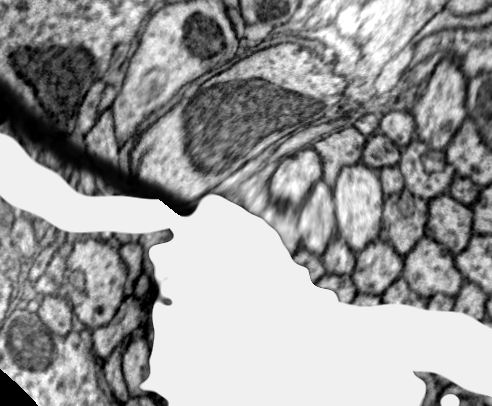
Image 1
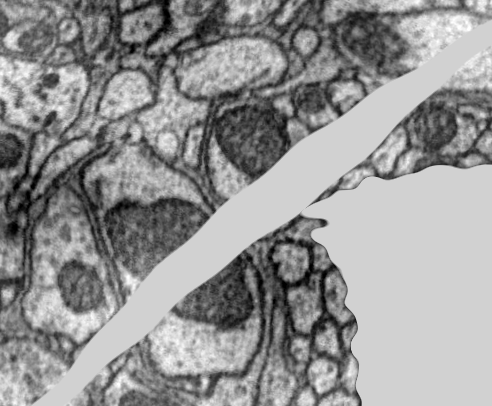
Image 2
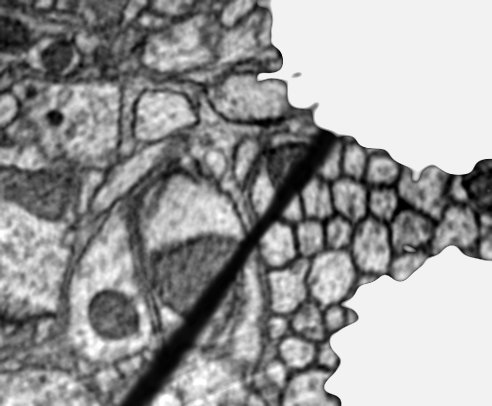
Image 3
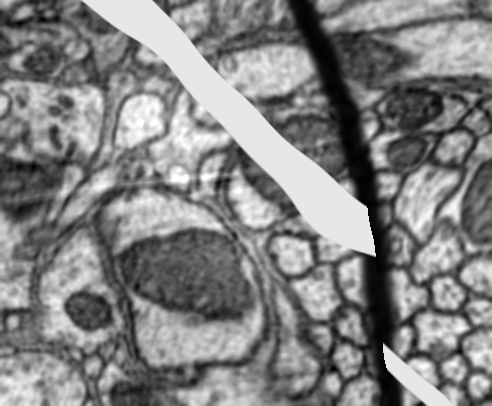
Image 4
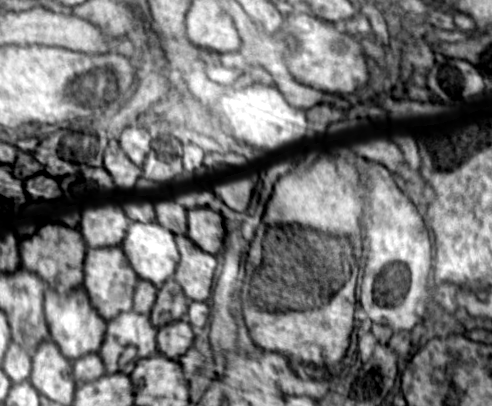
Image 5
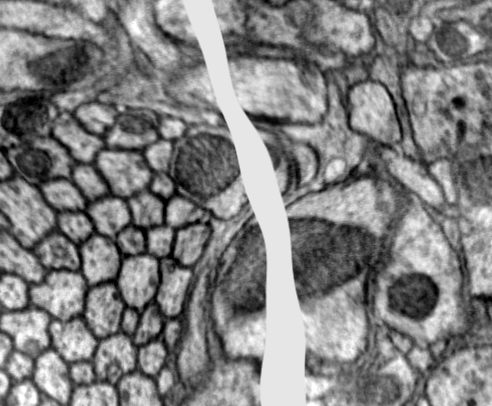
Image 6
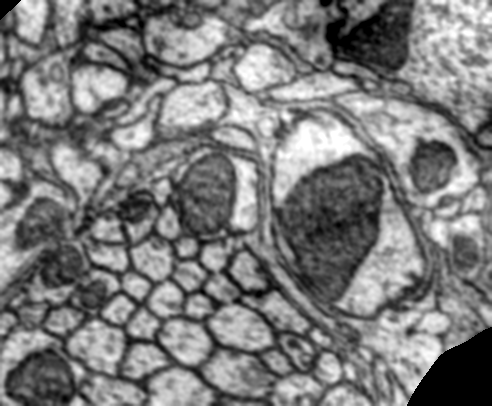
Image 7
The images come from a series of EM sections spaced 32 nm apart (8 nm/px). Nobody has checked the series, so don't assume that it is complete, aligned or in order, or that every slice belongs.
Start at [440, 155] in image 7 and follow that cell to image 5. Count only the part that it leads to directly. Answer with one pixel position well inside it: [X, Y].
[394, 285]

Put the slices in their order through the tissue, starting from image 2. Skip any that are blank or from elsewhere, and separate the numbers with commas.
2, 4, 6, 3, 5, 7, 1

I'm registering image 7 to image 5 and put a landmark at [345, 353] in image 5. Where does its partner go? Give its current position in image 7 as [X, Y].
[422, 256]

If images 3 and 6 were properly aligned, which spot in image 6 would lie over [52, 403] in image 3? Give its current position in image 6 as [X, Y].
[469, 381]

